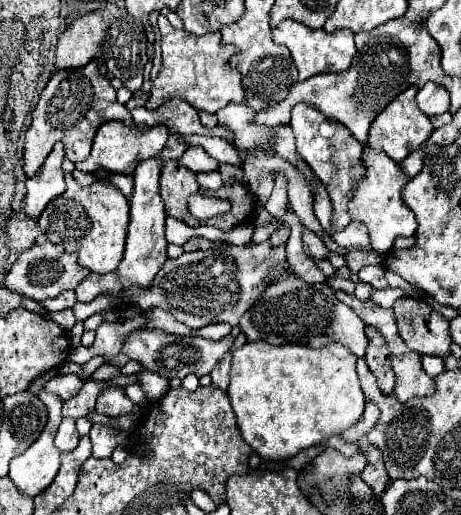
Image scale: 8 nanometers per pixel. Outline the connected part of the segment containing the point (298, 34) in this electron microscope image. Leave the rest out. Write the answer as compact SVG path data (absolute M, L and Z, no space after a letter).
M284 20L272 32L274 32L274 42L288 46L292 60L298 68L298 80L306 80L322 72L344 72L356 54L352 30L341 29L328 34L324 30L312 30L296 20Z

